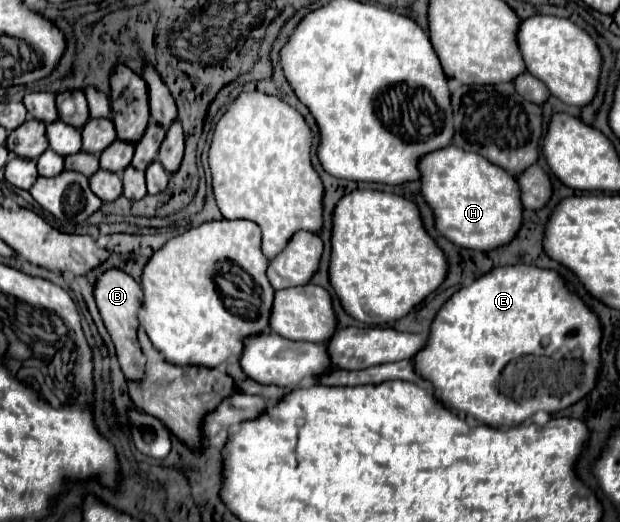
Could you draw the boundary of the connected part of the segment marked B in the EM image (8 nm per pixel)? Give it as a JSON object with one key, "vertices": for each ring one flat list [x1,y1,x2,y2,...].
{"vertices":[[109,267,93,283,93,297,97,303,99,315,103,319,103,325,105,325,105,329,111,335,111,341,115,345,121,371,125,373,127,379,141,379,145,359,143,359,143,353,141,353,139,343,137,343,139,321,135,317,135,311,137,311,139,301,141,301,141,285,133,277,129,277,125,271,117,269,117,267]]}

